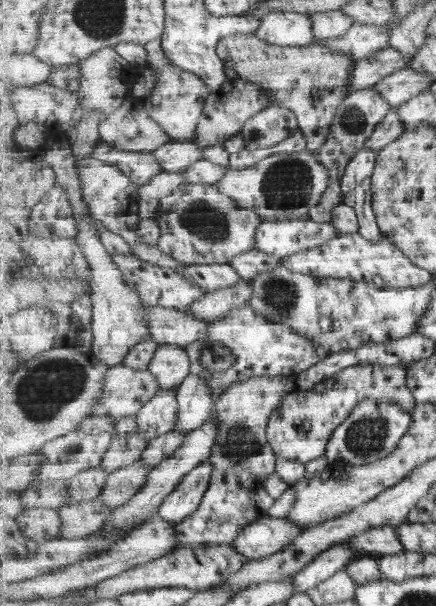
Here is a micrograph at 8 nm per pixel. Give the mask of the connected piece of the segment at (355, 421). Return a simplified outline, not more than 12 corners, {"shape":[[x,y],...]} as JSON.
{"shape":[[367,399],[334,430],[327,458],[378,462],[414,422],[391,399]]}

